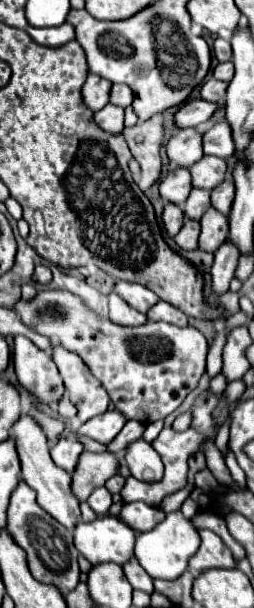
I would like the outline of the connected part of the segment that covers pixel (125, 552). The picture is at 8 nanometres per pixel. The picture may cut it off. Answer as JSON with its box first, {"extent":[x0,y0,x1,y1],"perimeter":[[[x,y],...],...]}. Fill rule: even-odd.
{"extent":[75,517,135,565],"perimeter":[[[97,517],[91,523],[77,523],[75,547],[91,563],[99,565],[105,561],[125,565],[133,557],[135,531],[117,517]]]}

